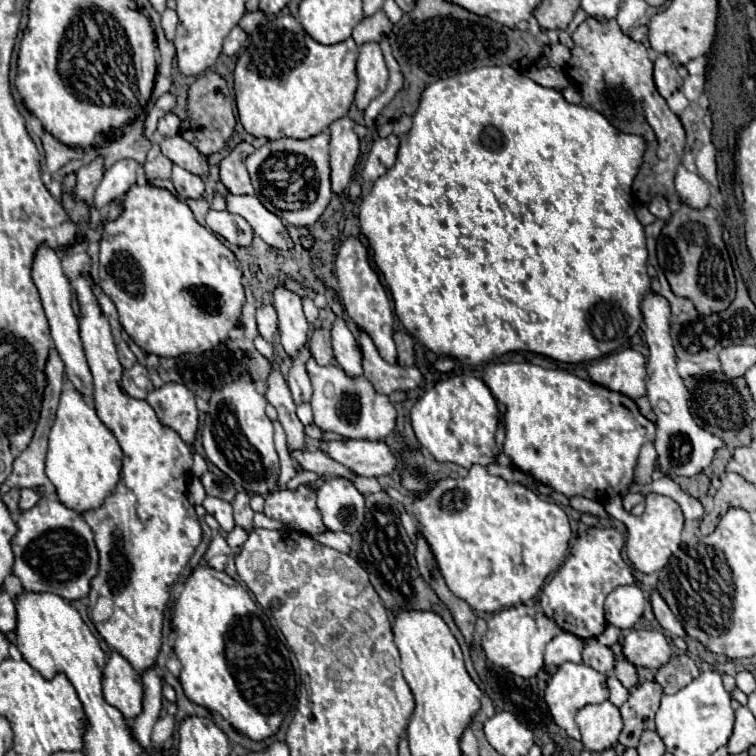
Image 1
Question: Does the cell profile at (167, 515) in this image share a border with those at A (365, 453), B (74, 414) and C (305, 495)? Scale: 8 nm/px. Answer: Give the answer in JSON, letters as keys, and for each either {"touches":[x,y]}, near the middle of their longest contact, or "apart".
{"A":"apart","B":{"touches":[121,463]},"C":"apart"}

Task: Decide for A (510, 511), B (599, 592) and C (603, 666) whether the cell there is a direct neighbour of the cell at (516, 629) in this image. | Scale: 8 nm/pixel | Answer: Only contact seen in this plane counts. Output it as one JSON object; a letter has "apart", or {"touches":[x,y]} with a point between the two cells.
{"A":{"touches":[509,606]},"B":{"touches":[550,617]},"C":"apart"}

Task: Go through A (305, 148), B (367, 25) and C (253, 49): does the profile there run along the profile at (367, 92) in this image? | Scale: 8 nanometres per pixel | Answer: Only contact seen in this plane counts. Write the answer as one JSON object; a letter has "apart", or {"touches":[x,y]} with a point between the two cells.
{"A":"apart","B":{"touches":[368,42]},"C":{"touches":[356,74]}}

